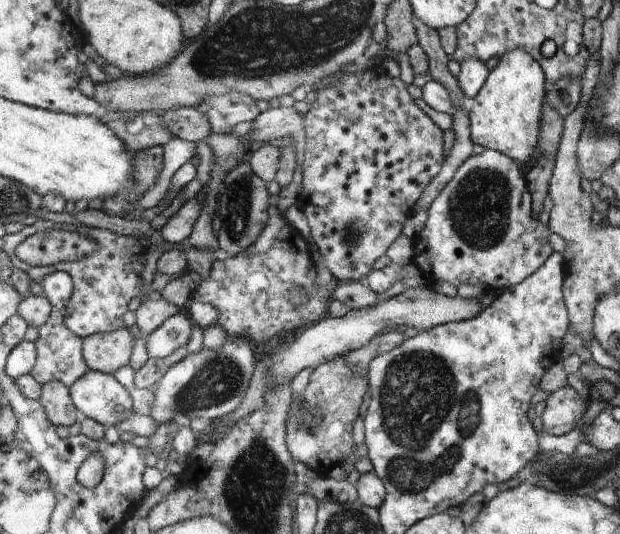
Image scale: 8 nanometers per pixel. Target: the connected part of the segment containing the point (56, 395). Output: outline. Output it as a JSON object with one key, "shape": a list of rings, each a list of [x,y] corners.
{"shape":[[[62,381],[48,383],[43,387],[41,403],[44,405],[51,423],[56,426],[72,427],[82,417],[71,395],[71,389]]]}

